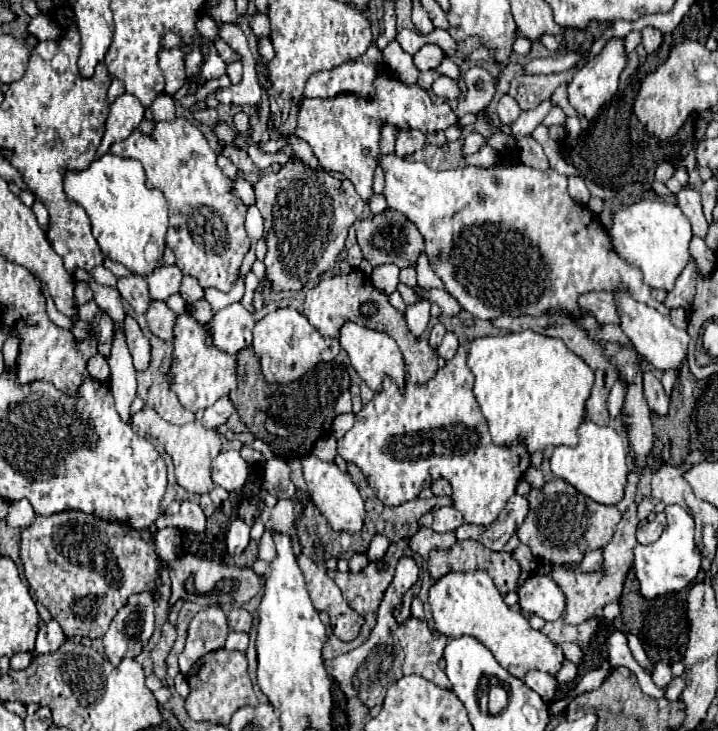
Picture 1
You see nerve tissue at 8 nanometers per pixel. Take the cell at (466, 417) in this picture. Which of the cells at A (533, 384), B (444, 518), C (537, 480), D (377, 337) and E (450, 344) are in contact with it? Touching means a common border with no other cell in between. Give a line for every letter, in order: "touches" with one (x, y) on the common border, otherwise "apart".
A: touches (481, 411)
B: touches (459, 512)
C: touches (525, 472)
D: touches (394, 381)
E: touches (454, 354)

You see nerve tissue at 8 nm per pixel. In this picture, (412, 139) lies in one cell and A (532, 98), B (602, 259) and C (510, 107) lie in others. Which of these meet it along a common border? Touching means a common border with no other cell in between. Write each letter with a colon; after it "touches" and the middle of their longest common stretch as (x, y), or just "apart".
A: apart
B: touches (401, 156)
C: apart

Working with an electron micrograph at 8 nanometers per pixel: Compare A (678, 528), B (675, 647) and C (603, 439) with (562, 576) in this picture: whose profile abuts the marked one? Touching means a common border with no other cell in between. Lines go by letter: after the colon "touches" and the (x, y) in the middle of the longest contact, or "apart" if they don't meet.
A: touches (634, 555)
B: touches (625, 579)
C: touches (626, 478)

